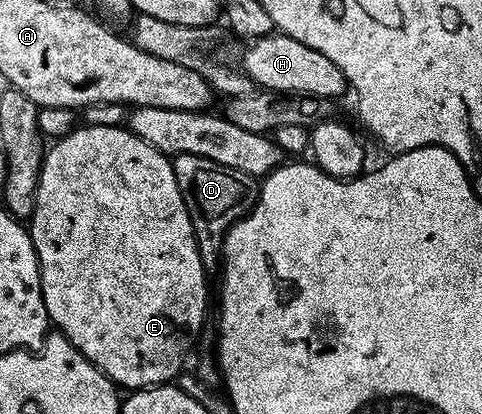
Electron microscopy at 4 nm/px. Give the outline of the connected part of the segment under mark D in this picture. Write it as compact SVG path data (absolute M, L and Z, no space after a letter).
M190 153L175 155L172 167L179 191L190 212L203 274L210 282L217 281L223 273L224 237L229 227L255 206L259 199L259 183L247 173Z

